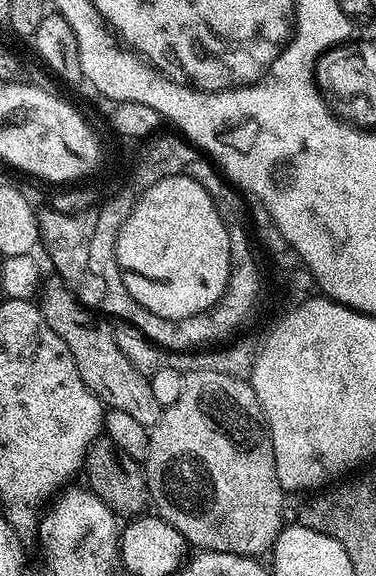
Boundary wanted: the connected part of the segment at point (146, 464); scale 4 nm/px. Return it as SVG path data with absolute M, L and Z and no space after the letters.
M195 370L183 375L183 391L171 406L163 409L159 422L154 424L149 434L149 449L147 458L143 461L143 471L145 473L145 485L149 491L149 499L156 515L166 520L179 534L183 534L186 545L203 552L226 552L227 554L239 554L240 556L260 557L260 552L268 553L277 535L281 533L283 521L281 521L281 507L287 499L279 482L279 474L275 470L275 450L271 442L269 426L265 423L265 415L261 409L261 403L257 401L257 395L252 383L248 380L231 378L227 374L219 374L215 370Z

